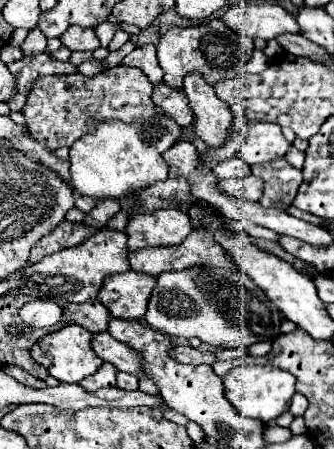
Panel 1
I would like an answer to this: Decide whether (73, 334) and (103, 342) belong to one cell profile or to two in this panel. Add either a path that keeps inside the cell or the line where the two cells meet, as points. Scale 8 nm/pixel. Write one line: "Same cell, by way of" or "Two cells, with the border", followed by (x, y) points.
Two cells, with the border (94, 334), (92, 349), (105, 362)

